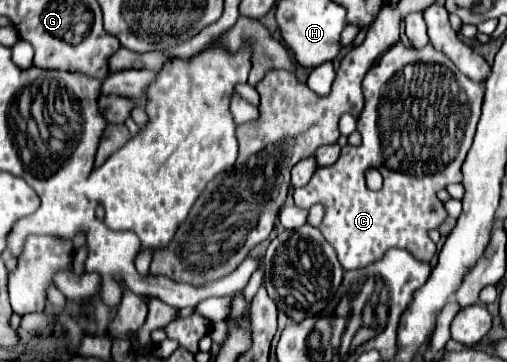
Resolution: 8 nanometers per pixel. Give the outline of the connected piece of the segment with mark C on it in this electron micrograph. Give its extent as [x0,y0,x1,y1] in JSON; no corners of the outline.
[295,44,483,270]

